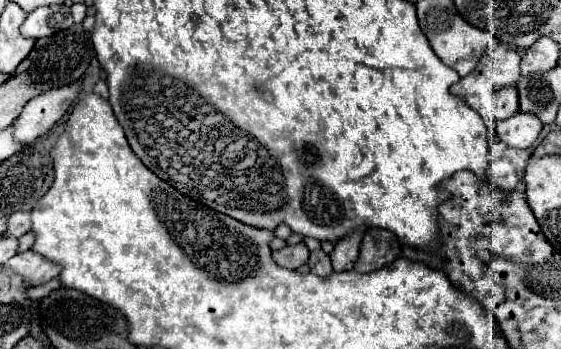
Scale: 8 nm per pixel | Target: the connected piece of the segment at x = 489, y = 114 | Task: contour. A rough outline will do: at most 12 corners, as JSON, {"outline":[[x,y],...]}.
{"outline":[[517,87],[481,95],[479,113],[493,131],[495,123],[519,111]]}

